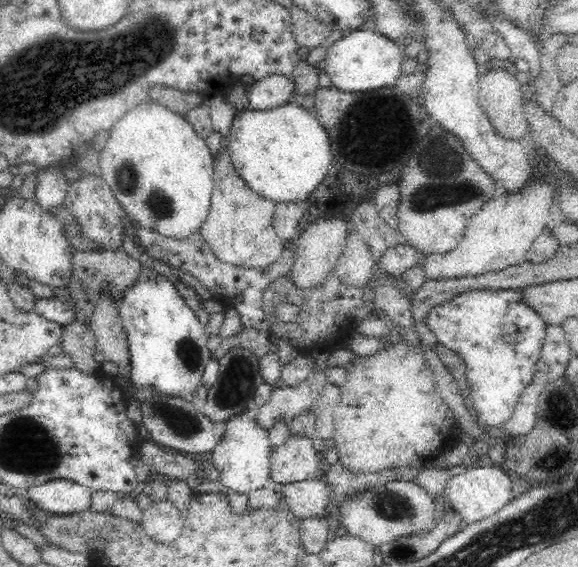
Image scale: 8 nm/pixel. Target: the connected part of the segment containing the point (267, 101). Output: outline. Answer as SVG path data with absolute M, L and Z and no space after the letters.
M272 74L263 80L251 83L243 90L247 94L248 110L266 111L292 100L294 80L292 77Z

